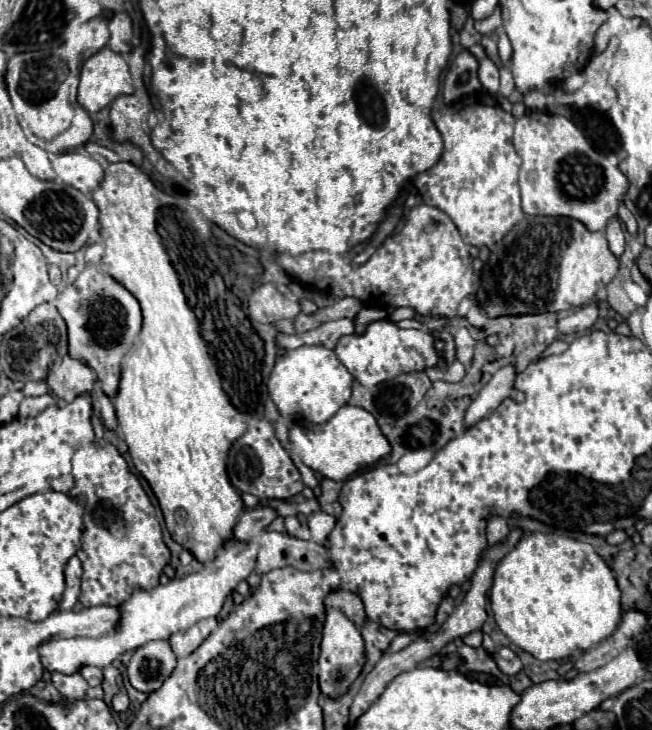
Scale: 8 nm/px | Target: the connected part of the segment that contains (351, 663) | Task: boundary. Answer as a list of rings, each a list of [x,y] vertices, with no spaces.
[[[327,609],[327,619],[321,637],[321,655],[319,655],[321,693],[331,699],[345,695],[349,691],[349,685],[359,677],[363,665],[365,665],[365,649],[361,633],[349,619],[345,619],[345,615],[341,615],[341,611]]]

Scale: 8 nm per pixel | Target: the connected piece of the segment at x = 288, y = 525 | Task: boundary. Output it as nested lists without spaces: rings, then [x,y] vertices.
[[[285,517],[285,529],[289,535],[297,539],[309,539],[309,529],[305,523],[301,523],[297,517]]]

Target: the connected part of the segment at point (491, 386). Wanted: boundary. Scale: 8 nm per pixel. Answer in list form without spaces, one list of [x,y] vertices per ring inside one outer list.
[[[507,365],[501,367],[477,393],[477,397],[471,401],[471,405],[467,407],[465,413],[465,423],[473,425],[481,419],[487,419],[489,415],[493,415],[493,411],[499,407],[501,399],[507,399],[509,395],[513,395],[513,383],[515,383],[515,365]]]

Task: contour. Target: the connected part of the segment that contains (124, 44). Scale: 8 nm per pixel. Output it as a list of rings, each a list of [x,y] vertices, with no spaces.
[[[113,13],[111,19],[107,19],[109,25],[109,49],[115,53],[127,53],[131,51],[129,37],[131,37],[131,19],[127,13]]]

